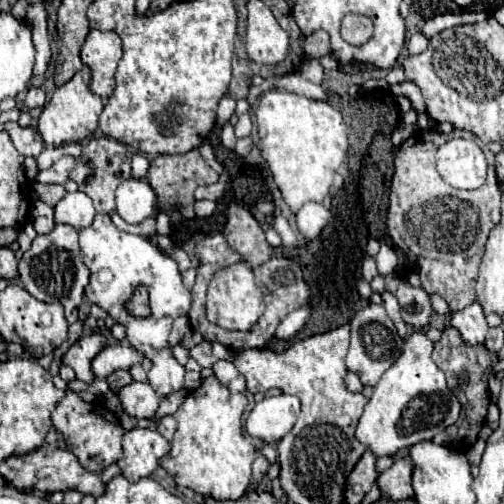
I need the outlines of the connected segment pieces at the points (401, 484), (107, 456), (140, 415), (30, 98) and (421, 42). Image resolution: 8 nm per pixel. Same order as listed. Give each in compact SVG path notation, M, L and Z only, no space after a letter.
M403 457L403 459L397 459L391 469L383 471L379 475L377 483L379 483L381 491L385 491L393 501L411 499L413 497L411 475L413 475L411 461L409 461L409 457Z
M67 391L65 397L57 403L57 407L51 413L53 419L53 427L59 429L69 445L69 449L77 455L79 463L87 469L87 471L103 471L107 469L111 463L119 461L123 455L121 449L121 439L125 429L119 425L117 417L105 409L105 405L101 403L85 403L75 391Z
M131 383L123 387L119 393L123 409L135 417L135 419L155 419L155 413L159 409L161 397L153 391L149 383Z
M29 89L29 91L27 91L27 97L25 97L25 105L27 105L29 109L43 107L43 105L45 105L45 91L43 91L43 89Z
M421 31L415 33L415 35L411 37L411 41L409 41L409 53L411 53L411 55L423 53L427 47L429 47L429 39L427 39Z

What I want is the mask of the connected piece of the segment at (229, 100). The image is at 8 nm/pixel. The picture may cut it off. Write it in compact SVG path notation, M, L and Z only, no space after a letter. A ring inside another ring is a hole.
M225 95L219 103L219 109L217 109L217 123L223 125L225 121L229 121L229 117L235 113L235 99L231 95Z

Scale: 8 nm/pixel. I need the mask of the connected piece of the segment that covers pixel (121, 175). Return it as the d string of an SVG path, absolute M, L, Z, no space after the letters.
M109 137L91 139L83 147L83 155L77 157L77 165L71 171L71 179L79 185L79 191L87 193L93 199L93 205L99 213L113 213L115 211L115 191L121 181L131 177L131 151L121 145L121 141L113 141Z

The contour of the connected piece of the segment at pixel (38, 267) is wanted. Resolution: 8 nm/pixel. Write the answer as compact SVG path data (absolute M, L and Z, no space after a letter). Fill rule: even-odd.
M59 223L53 233L37 235L31 249L25 251L19 261L19 283L39 301L59 301L65 307L65 315L71 315L71 311L81 305L85 285L89 283L89 269L81 261L79 231L71 225Z

